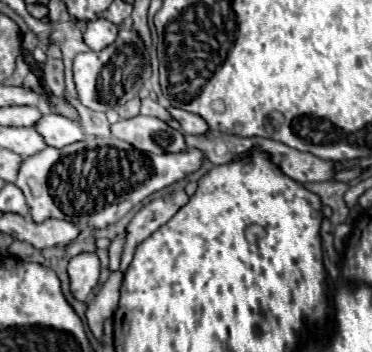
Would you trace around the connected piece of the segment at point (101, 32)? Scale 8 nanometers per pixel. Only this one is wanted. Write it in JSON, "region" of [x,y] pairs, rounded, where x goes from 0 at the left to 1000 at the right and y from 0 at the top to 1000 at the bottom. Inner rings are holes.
{"region":[[[266,48],[266,54],[234,65],[223,111],[239,128],[239,139],[272,145],[288,128],[298,128],[315,111],[315,99],[320,99],[320,77],[309,65],[298,65],[298,60]]]}

